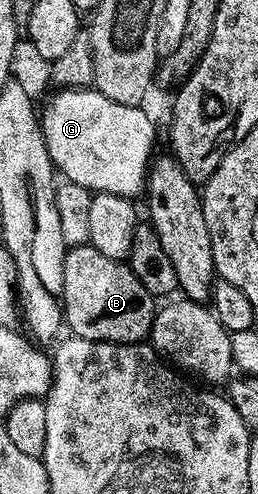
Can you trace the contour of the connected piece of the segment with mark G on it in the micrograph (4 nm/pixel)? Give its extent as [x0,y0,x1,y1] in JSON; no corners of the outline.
[39,86,159,198]

